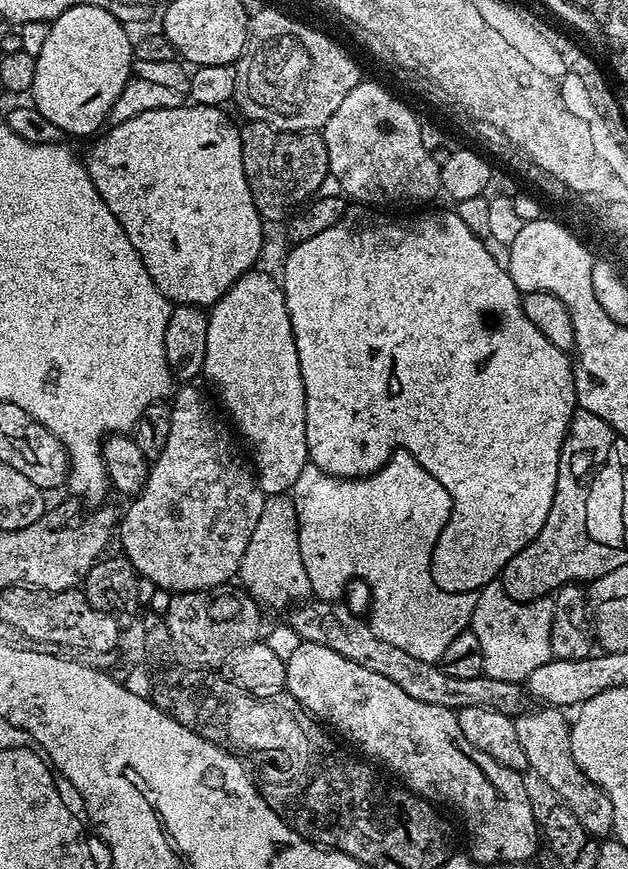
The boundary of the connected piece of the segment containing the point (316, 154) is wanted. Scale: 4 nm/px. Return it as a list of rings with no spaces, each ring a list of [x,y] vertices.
[[[248,120],[240,128],[242,138],[242,170],[246,170],[246,182],[254,198],[254,206],[260,219],[287,221],[305,202],[311,201],[321,191],[324,179],[329,179],[326,142],[319,131],[283,132],[280,128],[271,128],[263,120]]]

